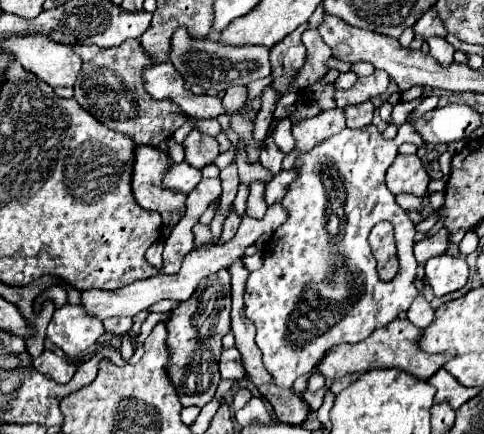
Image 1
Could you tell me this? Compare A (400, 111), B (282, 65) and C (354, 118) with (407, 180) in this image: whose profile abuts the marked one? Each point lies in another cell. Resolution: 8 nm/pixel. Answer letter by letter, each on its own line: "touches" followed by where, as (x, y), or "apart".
A: apart
B: apart
C: apart

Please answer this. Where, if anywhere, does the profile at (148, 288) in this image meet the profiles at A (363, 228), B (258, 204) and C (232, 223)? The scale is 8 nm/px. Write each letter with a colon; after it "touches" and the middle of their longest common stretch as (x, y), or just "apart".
A: touches (284, 221)
B: touches (260, 217)
C: touches (233, 236)

